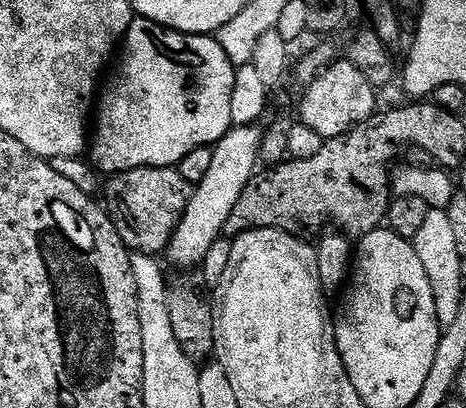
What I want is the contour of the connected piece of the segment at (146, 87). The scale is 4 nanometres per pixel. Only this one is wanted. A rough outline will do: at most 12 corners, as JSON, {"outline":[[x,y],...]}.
{"outline":[[135,18],[93,116],[106,174],[231,131],[214,35]]}

